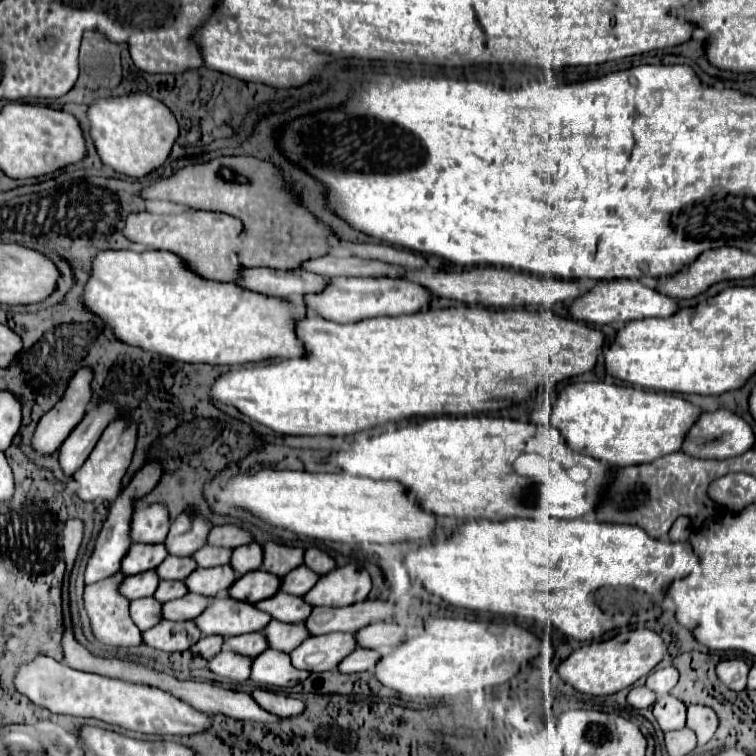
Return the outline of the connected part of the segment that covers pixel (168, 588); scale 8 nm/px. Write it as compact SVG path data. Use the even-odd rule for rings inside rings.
M166 580L166 582L160 582L160 584L158 584L158 590L154 592L154 598L158 598L158 602L164 604L164 602L170 602L170 600L182 598L186 592L188 592L188 590L184 588L184 582Z

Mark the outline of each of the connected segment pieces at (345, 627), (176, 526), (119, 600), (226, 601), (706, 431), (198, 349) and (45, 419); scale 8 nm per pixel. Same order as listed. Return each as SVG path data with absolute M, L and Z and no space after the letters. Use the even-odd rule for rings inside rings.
M364 600L346 608L314 608L306 618L304 626L310 636L330 632L350 632L368 626L370 622L392 620L394 604L382 600Z
M182 514L170 524L164 546L170 556L192 556L198 548L204 546L208 532L210 524L204 518Z
M118 572L112 578L106 578L102 582L96 582L96 584L90 584L84 588L84 608L86 608L88 620L90 620L92 634L98 642L102 642L106 646L114 646L114 648L122 648L122 646L130 648L130 646L142 644L140 630L128 616L128 600L118 594L118 584L122 580L124 580L124 574Z
M226 594L214 596L208 608L194 618L194 624L200 628L202 636L218 634L222 638L260 632L268 622L270 614L260 612L248 602L236 602Z
M716 410L716 412L702 412L696 422L690 426L682 450L688 456L694 458L706 458L706 460L724 460L724 458L732 458L742 454L744 450L750 450L754 444L754 432L752 428L738 418L736 414L732 414L730 410Z
M104 250L100 254L96 254L96 258L92 260L92 268L90 268L90 276L80 292L80 304L84 306L84 310L92 312L94 316L98 316L102 320L102 324L106 328L112 330L114 338L128 344L128 346L134 346L134 348L140 348L140 350L146 350L146 352L156 352L160 356L168 356L172 360L178 360L178 362L206 362L206 364L220 364L220 366L230 366L230 364L246 364L246 362L260 362L260 360L266 360L266 358L296 358L300 356L304 350L302 350L302 344L300 340L296 338L294 334L294 324L304 318L306 310L304 306L296 306L292 302L286 302L286 300L280 300L280 298L266 298L262 294L256 294L256 292L250 292L250 290L244 290L232 282L212 282L212 280L204 280L200 278L198 274L186 270L186 266L182 266L184 262L180 262L174 254L170 252L134 252L134 250Z
M86 368L74 374L64 398L40 418L32 434L34 452L38 452L40 456L48 456L62 446L64 438L70 434L70 430L74 430L90 404L90 380L92 372Z

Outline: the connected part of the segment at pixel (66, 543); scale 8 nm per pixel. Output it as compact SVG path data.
M66 520L64 528L62 528L62 552L64 552L64 562L72 564L80 542L82 542L82 522L80 520Z

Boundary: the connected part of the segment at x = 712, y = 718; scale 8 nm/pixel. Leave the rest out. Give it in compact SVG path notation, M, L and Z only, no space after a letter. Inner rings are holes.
M688 706L688 718L686 718L686 726L690 730L694 730L696 738L698 738L698 748L702 748L716 732L718 726L718 718L714 714L712 708L704 708L704 706Z

